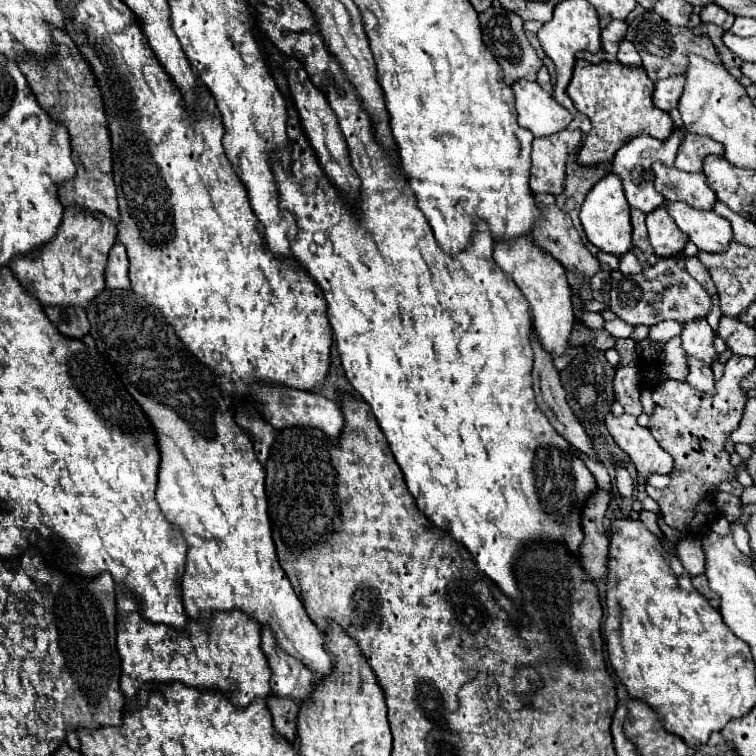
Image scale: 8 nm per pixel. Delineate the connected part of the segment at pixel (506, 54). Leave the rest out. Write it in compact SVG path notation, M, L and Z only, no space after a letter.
M498 4L496 6L490 6L486 12L480 14L480 26L482 26L482 38L484 38L484 44L488 46L488 50L496 56L496 60L500 62L502 70L504 70L504 82L508 86L512 86L514 82L518 80L530 80L534 82L536 80L536 74L538 70L542 68L542 60L538 58L536 50L530 46L526 34L524 34L524 28L522 28L522 18L514 12L506 12L502 10Z

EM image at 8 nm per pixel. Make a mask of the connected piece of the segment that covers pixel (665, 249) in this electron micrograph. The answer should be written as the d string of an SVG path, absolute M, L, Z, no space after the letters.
M658 206L646 216L646 226L648 240L660 258L670 258L684 250L688 236L674 224L672 216L664 206Z

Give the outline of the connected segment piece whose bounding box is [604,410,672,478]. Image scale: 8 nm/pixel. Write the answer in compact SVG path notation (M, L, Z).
M608 410L604 424L614 442L630 456L642 478L650 474L668 474L672 470L672 456L658 446L646 428L638 426L634 416L614 416Z

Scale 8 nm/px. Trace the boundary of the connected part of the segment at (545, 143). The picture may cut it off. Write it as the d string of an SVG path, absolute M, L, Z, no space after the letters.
M562 130L554 136L534 138L532 142L532 168L530 190L534 194L562 194L566 180L568 154L582 142L580 130Z

